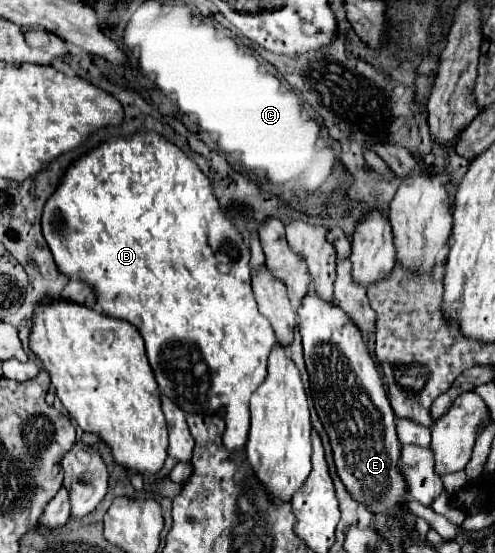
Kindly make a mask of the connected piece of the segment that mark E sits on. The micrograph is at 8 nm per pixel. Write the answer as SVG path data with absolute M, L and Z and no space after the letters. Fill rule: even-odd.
M310 291L310 295L306 295L306 299L302 299L298 307L298 329L304 343L304 359L306 359L306 369L310 375L314 407L320 415L320 421L324 423L328 431L338 475L356 501L362 501L364 505L368 505L372 513L388 515L390 509L398 509L398 505L406 501L404 497L406 483L398 465L400 441L396 435L394 411L386 397L386 389L382 385L378 367L364 345L362 331L358 331L358 325L350 317L346 317L346 313L338 305L320 299L316 291Z

